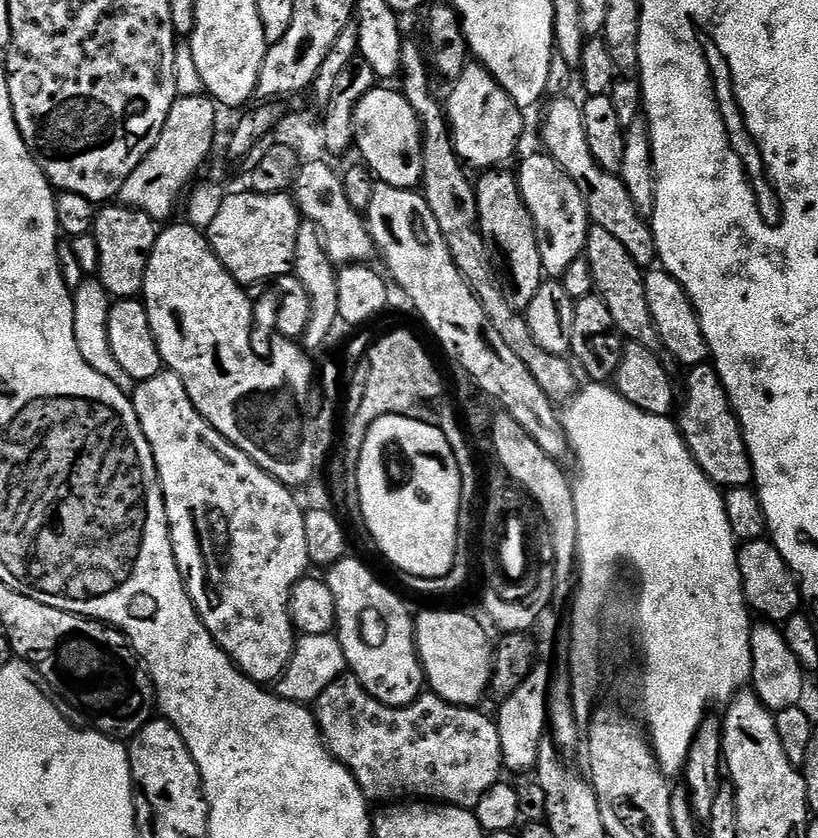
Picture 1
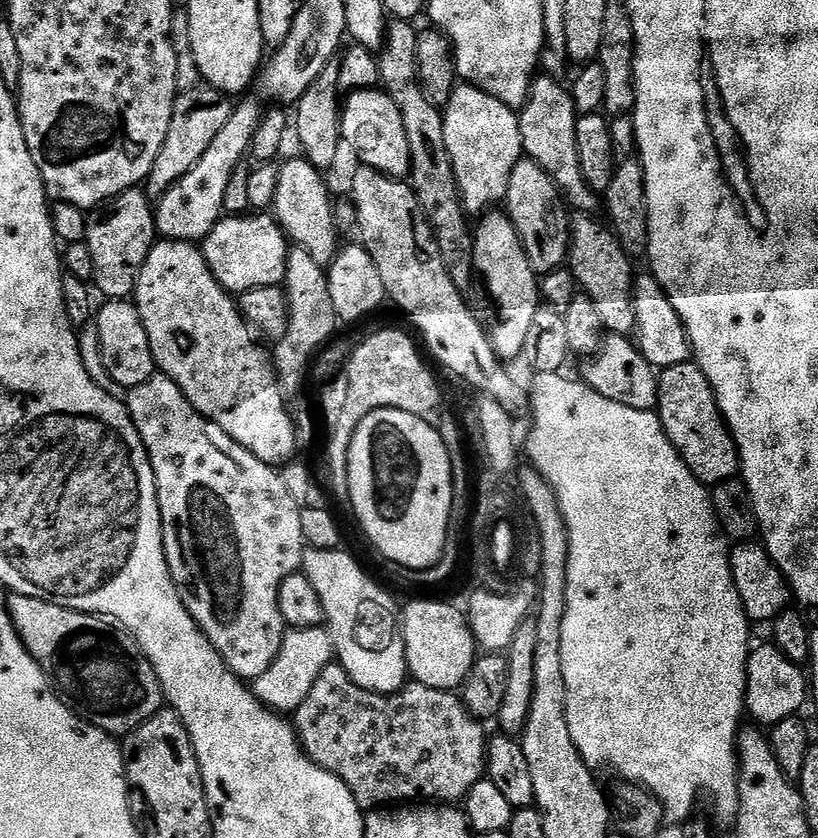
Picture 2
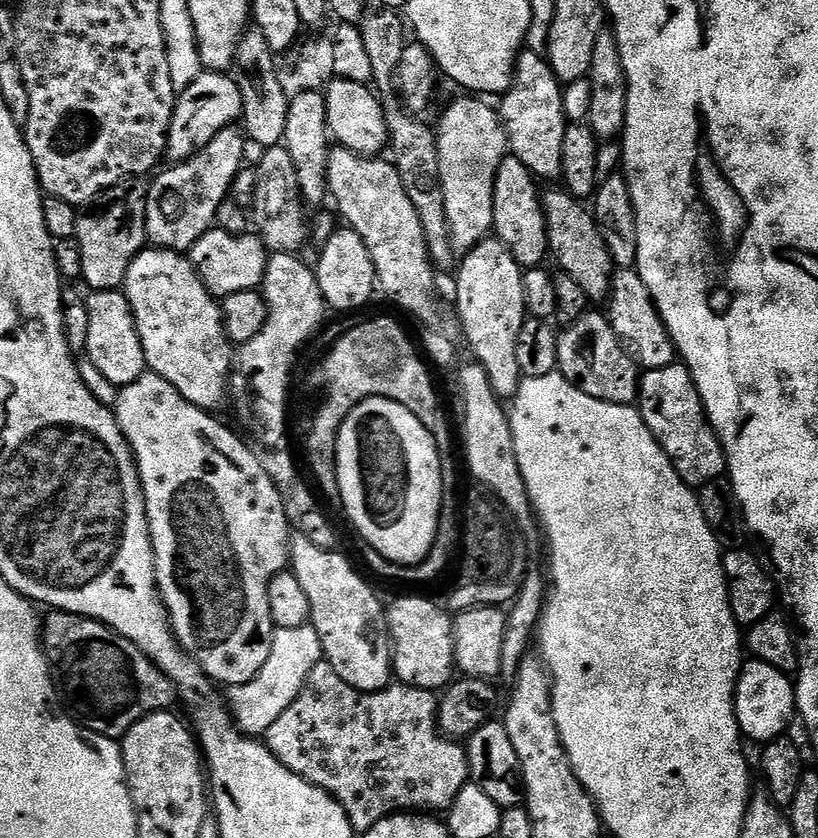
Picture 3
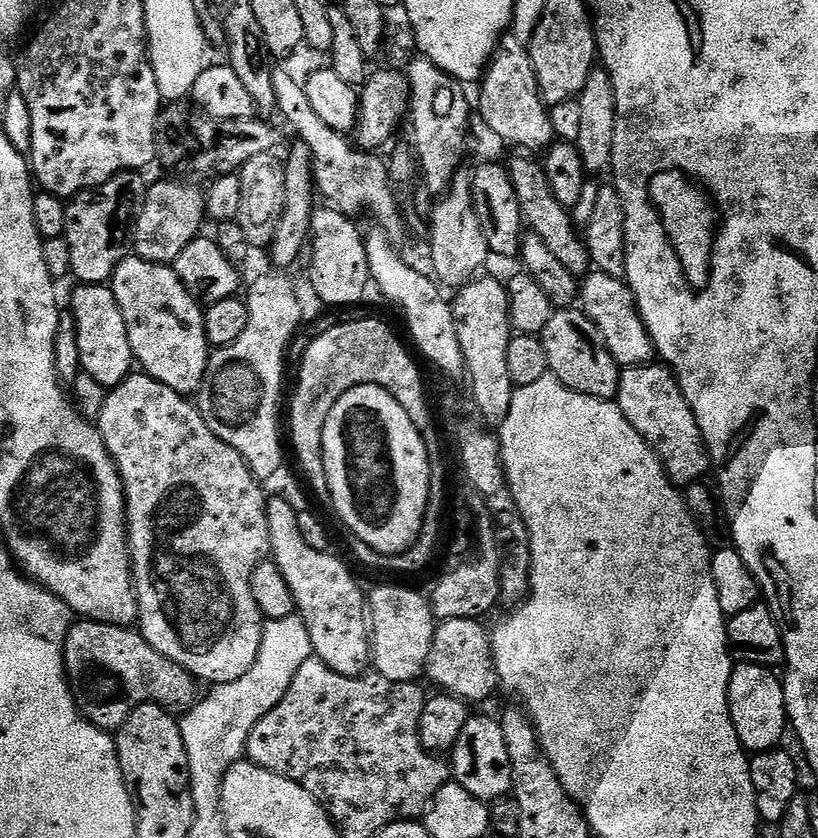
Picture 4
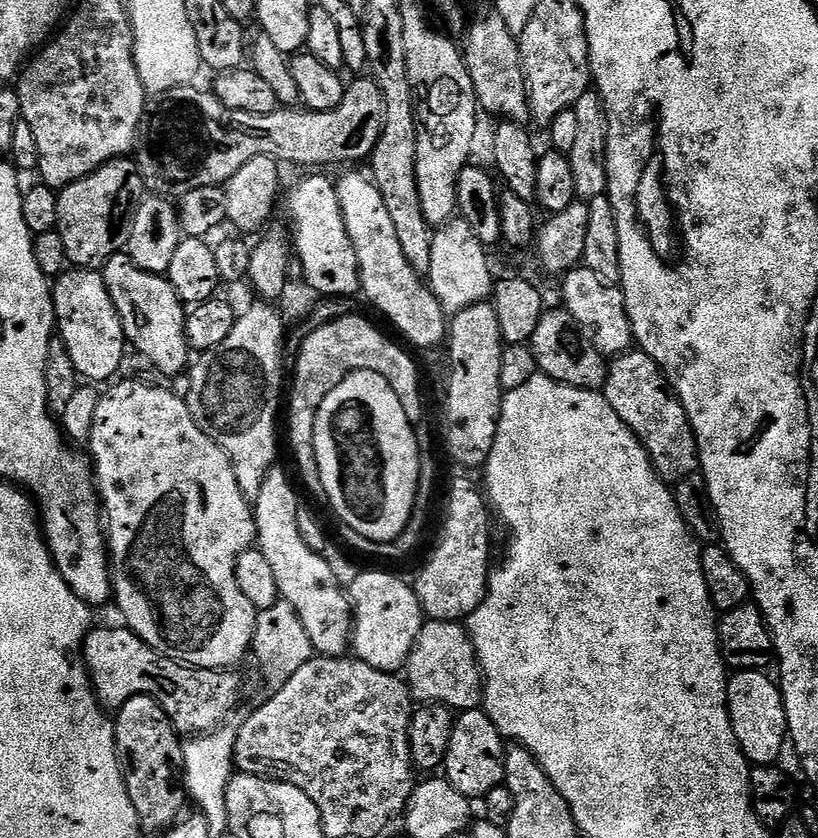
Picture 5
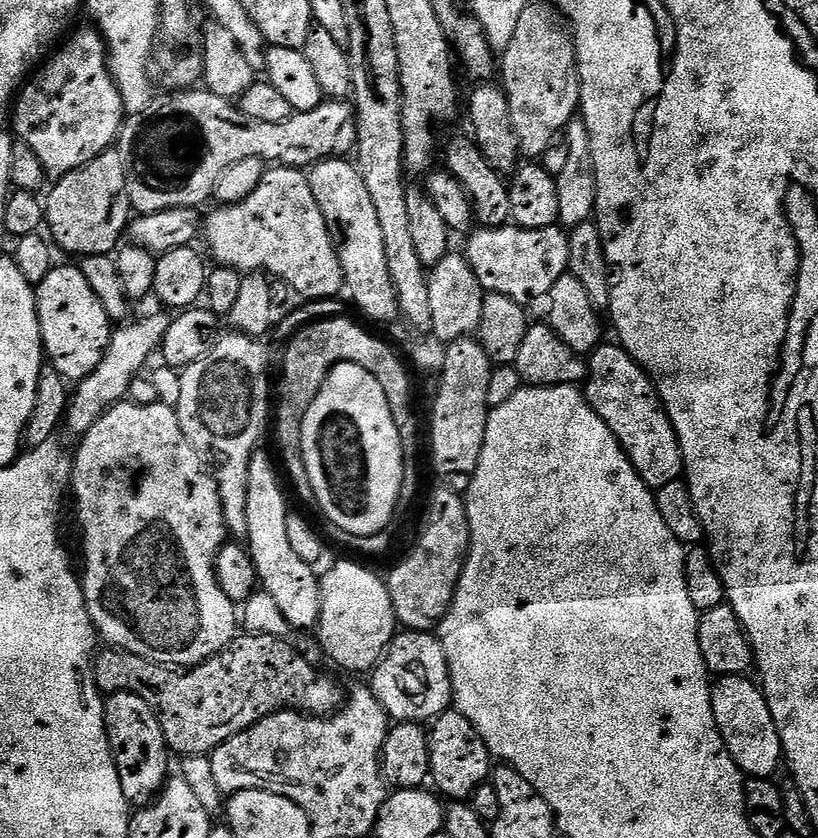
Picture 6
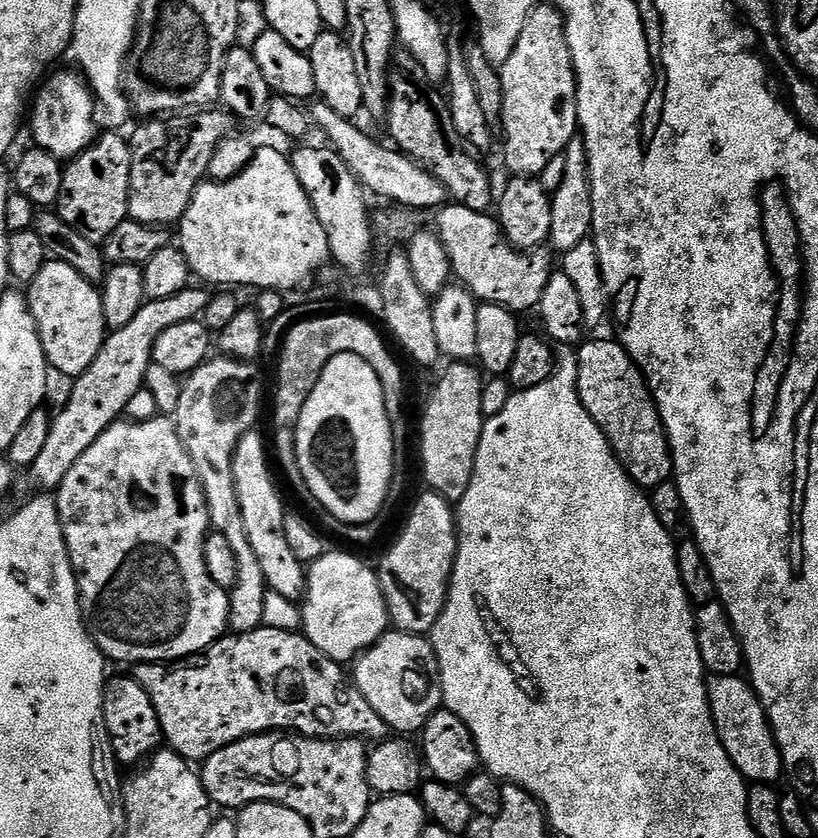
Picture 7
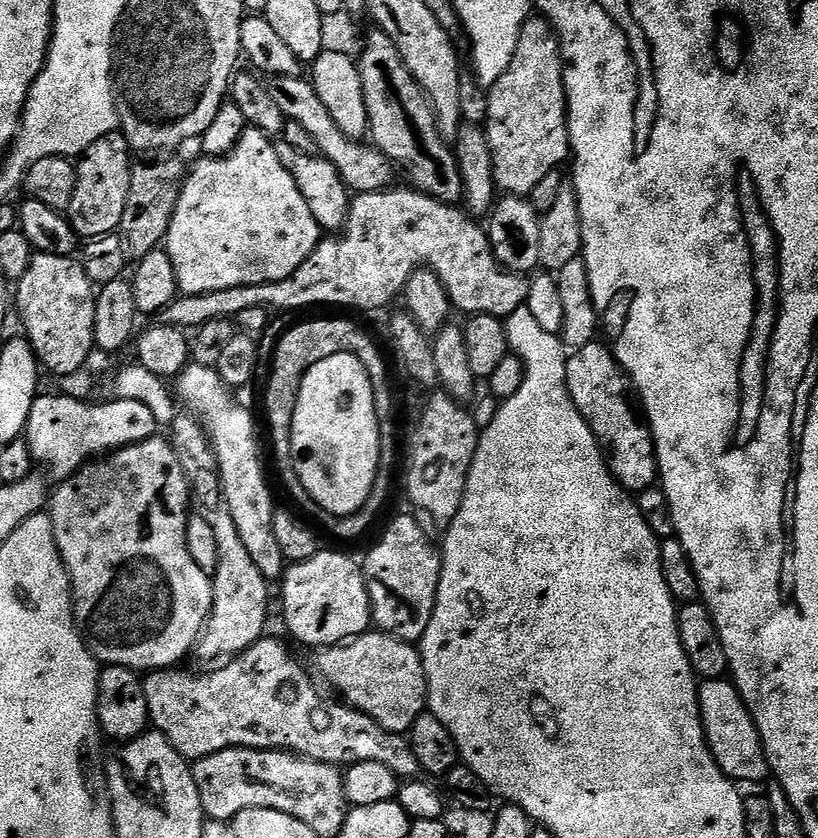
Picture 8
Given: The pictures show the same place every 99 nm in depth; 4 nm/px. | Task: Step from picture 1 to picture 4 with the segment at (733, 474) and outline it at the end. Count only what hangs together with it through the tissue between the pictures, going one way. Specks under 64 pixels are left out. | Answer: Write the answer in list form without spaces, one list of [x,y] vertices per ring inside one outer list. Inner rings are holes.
[[[652,362],[623,369],[620,373],[620,389],[615,403],[619,404],[630,426],[638,430],[640,437],[647,440],[652,451],[659,456],[673,484],[687,486],[703,481],[707,477],[704,476],[707,472],[709,475],[708,447],[704,445],[698,422],[671,368]]]

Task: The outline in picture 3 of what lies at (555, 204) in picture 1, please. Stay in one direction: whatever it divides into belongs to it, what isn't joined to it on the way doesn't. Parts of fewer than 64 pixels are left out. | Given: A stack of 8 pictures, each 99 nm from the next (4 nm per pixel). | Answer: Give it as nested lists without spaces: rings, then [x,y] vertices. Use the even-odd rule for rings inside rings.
[[[511,154],[504,157],[498,166],[498,174],[494,182],[494,229],[495,239],[502,243],[514,254],[521,268],[538,268],[549,259],[550,251],[547,236],[547,222],[541,204],[541,189],[536,189],[537,177],[530,169],[522,166],[518,158]]]

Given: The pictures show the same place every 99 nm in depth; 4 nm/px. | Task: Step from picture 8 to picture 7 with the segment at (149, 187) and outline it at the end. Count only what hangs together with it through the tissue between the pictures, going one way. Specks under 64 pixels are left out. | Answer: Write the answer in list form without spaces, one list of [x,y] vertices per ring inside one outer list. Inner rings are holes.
[[[200,110],[195,114],[176,114],[171,118],[148,118],[130,136],[132,173],[128,191],[131,219],[153,226],[172,226],[184,217],[192,195],[205,183],[210,158],[219,144],[233,135],[233,117],[227,111]]]

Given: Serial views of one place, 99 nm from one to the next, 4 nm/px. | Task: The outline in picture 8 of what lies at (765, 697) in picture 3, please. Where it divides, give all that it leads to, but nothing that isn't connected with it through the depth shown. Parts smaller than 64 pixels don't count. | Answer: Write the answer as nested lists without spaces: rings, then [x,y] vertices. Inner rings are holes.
[[[731,679],[705,680],[699,685],[700,717],[704,723],[704,733],[710,750],[720,769],[730,780],[756,784],[759,780],[769,779],[770,769],[764,753],[764,743],[758,734],[758,726],[752,711],[740,697],[740,691]]]

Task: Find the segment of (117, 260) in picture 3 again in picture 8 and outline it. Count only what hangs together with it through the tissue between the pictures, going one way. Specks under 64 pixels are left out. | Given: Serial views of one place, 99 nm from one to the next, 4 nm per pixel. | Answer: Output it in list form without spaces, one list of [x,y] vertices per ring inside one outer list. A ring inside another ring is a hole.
[[[117,130],[98,138],[79,157],[76,164],[74,198],[70,202],[66,219],[76,229],[77,237],[95,238],[115,233],[122,222],[122,214],[128,205],[130,178],[134,171],[134,153],[128,147],[123,132]]]

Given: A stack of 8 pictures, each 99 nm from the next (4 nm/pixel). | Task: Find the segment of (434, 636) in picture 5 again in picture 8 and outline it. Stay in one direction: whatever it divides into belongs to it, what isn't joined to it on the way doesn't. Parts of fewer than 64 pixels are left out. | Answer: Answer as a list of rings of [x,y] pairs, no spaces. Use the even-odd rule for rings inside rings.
[[[369,630],[355,640],[323,649],[316,664],[343,699],[391,732],[407,733],[428,707],[428,679],[419,651],[407,640]]]

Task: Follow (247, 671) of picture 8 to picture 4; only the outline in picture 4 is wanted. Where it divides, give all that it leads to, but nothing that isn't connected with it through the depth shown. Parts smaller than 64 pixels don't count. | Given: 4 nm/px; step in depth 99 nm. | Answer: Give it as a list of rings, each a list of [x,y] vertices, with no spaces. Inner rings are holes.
[[[77,619],[68,630],[64,643],[64,660],[72,660],[72,652],[80,652],[84,660],[92,660],[92,668],[112,668],[112,672],[124,672],[124,692],[132,692],[132,700],[141,700],[143,704],[159,704],[173,714],[183,714],[198,699],[198,684],[194,677],[170,658],[158,654],[158,650],[154,650],[154,646],[150,646],[150,642],[146,642],[146,638],[131,627],[103,624],[101,620]]]

